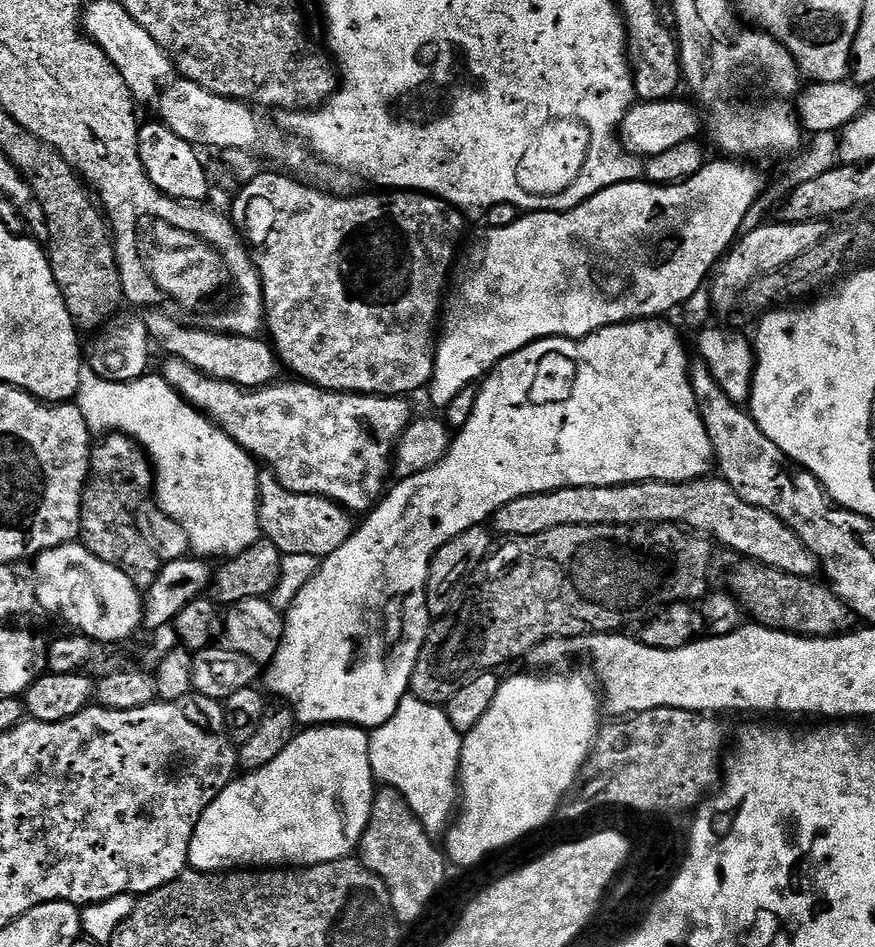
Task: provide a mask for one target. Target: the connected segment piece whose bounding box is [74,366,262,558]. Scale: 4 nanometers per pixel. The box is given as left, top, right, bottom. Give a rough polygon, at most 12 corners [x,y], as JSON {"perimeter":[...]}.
{"perimeter":[[80,369],[96,434],[129,436],[197,557],[262,539],[248,451],[164,381]]}

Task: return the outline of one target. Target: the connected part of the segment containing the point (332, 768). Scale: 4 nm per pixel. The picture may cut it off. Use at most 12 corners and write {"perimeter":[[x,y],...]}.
{"perimeter":[[369,733],[293,736],[190,838],[195,871],[309,868],[359,849]]}

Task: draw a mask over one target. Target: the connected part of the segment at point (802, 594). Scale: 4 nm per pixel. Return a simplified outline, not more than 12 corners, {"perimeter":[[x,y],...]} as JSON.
{"perimeter":[[740,558],[727,591],[763,628],[843,633],[827,583]]}

